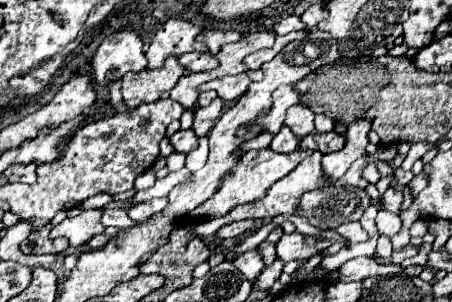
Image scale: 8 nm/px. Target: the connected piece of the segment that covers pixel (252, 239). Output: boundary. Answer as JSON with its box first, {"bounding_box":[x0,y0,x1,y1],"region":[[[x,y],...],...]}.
{"bounding_box":[233,223,276,254],"region":[[[269,223],[261,227],[256,232],[245,238],[243,241],[238,243],[233,251],[237,254],[245,253],[248,250],[258,247],[268,236],[268,234],[275,229],[276,226],[273,223]]]}

